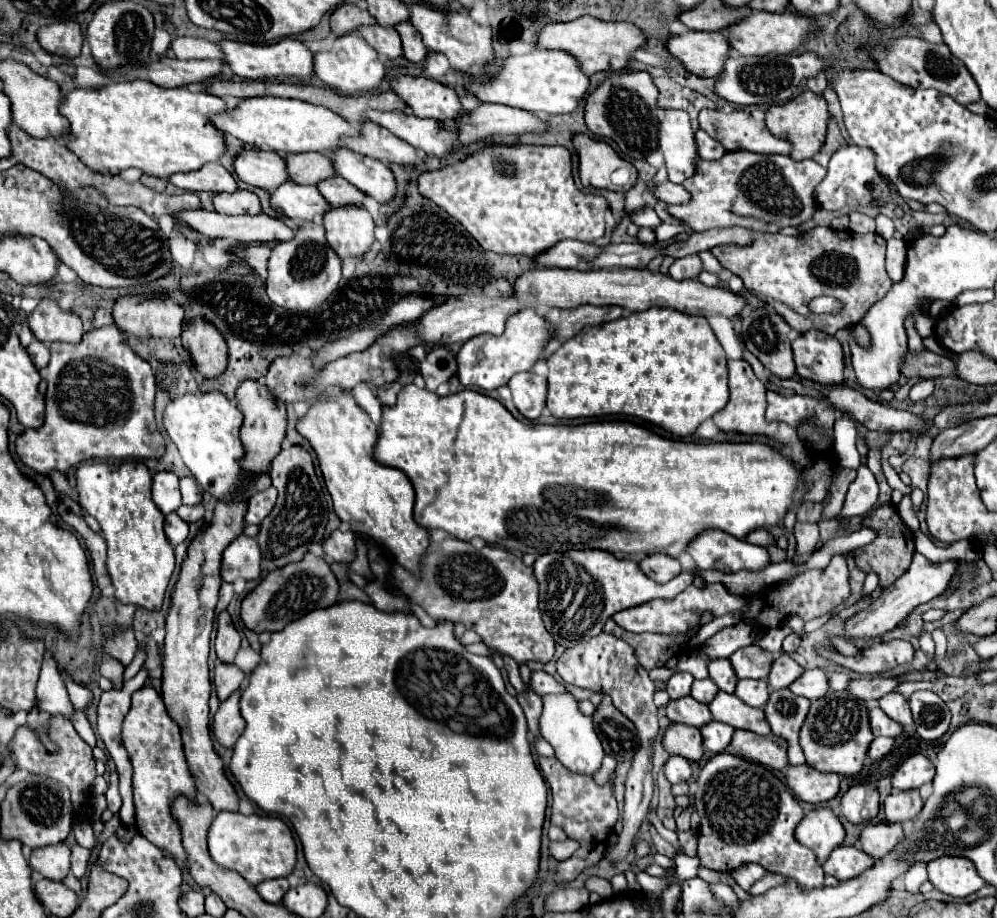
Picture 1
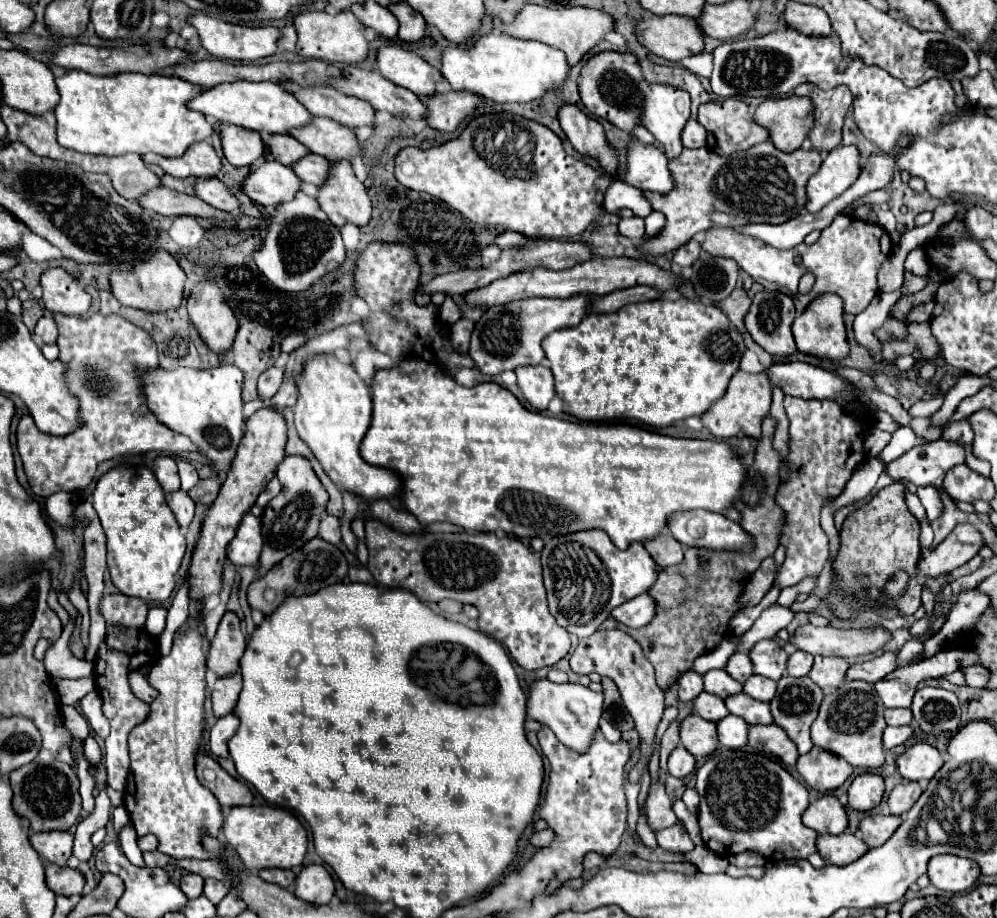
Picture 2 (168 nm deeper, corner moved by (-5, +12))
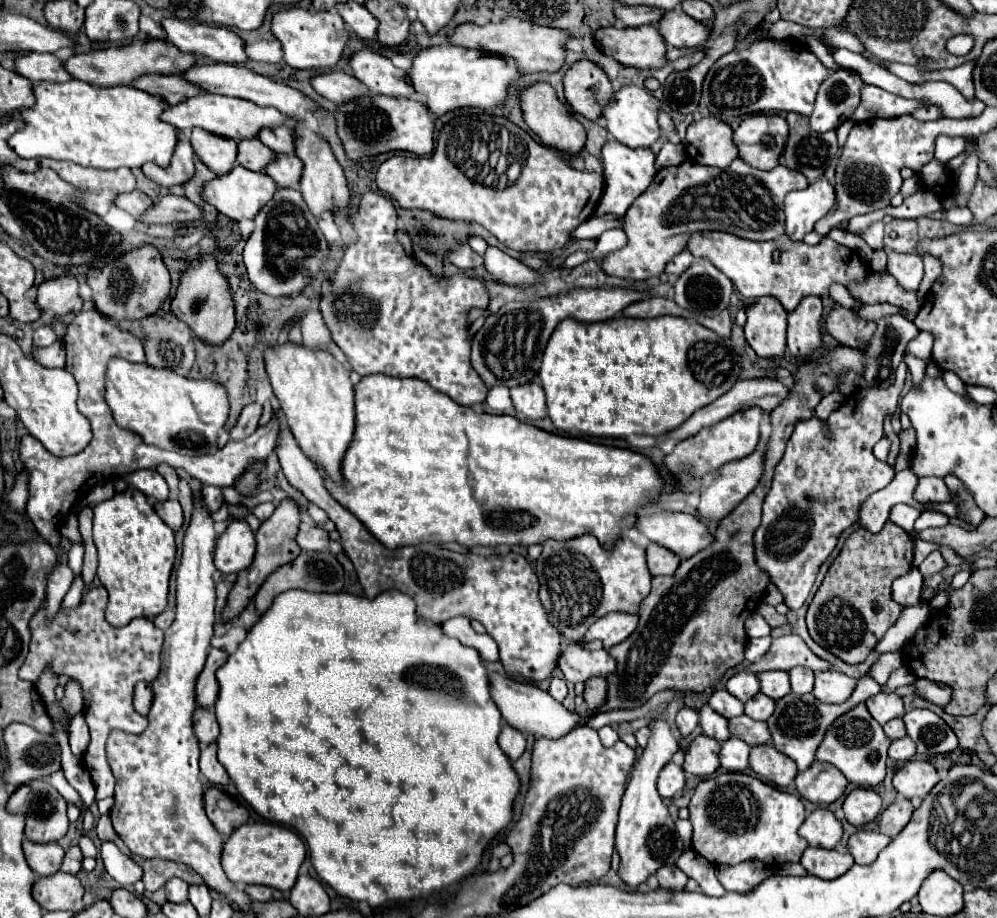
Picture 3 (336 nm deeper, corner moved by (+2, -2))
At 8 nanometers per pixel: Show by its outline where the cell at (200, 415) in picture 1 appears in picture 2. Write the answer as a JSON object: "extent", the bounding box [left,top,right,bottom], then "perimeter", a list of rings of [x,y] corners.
{"extent":[142,365,242,481],"perimeter":[[[222,365],[214,369],[154,369],[142,375],[142,389],[148,401],[148,407],[160,423],[190,437],[198,447],[200,455],[210,459],[210,469],[214,475],[224,481],[226,473],[232,467],[232,459],[242,439],[242,373],[234,365]]]}

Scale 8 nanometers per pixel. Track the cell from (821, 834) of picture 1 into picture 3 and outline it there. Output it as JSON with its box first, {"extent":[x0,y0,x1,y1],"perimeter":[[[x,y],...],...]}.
{"extent":[799,809,843,849],"perimeter":[[[817,809],[799,827],[799,835],[805,837],[811,847],[833,849],[839,843],[843,829],[829,809]]]}

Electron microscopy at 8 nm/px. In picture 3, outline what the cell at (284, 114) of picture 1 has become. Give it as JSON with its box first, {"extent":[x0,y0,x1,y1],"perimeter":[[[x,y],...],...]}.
{"extent":[161,93,287,139],"perimeter":[[[199,93],[195,97],[189,97],[173,107],[167,107],[161,113],[161,119],[181,131],[201,127],[213,135],[227,137],[227,139],[253,139],[257,137],[257,131],[261,127],[273,127],[273,125],[283,125],[287,123],[287,115],[273,107],[259,107],[251,101],[237,99],[237,97],[225,97],[225,95],[209,95],[209,93]]]}

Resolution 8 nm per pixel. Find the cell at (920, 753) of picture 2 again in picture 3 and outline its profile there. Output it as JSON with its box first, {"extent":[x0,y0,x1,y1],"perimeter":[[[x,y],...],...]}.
{"extent":[895,761,939,801],"perimeter":[[[909,761],[901,767],[895,777],[895,789],[911,801],[913,798],[923,799],[925,795],[939,783],[937,769],[929,761]]]}

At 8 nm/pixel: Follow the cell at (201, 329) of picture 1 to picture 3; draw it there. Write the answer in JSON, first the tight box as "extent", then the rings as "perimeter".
{"extent":[171,255,235,345],"perimeter":[[[199,255],[187,267],[187,271],[181,273],[179,287],[175,291],[175,297],[171,299],[171,311],[183,323],[187,323],[199,339],[203,339],[209,345],[221,345],[231,337],[235,329],[233,295],[229,289],[229,281],[219,271],[217,259],[213,255]]]}

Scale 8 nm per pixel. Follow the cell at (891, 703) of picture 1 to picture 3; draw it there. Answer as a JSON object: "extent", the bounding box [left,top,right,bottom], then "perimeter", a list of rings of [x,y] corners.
{"extent":[865,693,905,725],"perimeter":[[[879,693],[873,699],[867,699],[865,705],[867,705],[869,713],[873,715],[873,719],[879,725],[885,725],[887,721],[891,721],[895,717],[903,717],[903,713],[905,713],[903,699],[899,695],[895,695],[895,693],[891,693],[891,695]]]}

